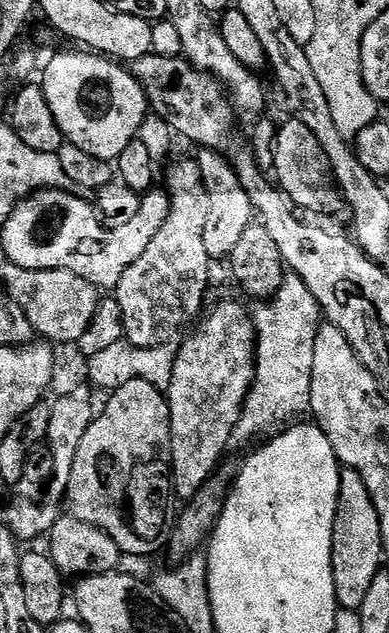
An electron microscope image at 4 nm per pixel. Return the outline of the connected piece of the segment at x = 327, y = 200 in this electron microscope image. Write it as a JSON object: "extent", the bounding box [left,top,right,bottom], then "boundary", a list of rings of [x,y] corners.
{"extent":[273,117,343,214],"boundary":[[[287,117],[286,123],[278,126],[278,134],[274,137],[273,177],[283,194],[295,207],[310,208],[312,212],[338,214],[343,209],[342,192],[334,183],[334,170],[330,167],[324,148],[320,148],[320,140],[312,136],[312,131],[296,117]]]}

